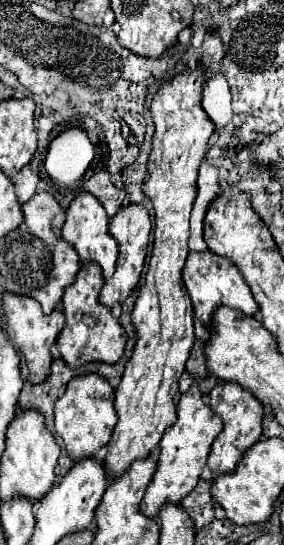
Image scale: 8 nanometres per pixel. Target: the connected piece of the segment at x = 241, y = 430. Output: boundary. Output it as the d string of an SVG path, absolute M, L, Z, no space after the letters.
M222 382L212 388L208 394L208 404L212 410L224 420L224 430L218 434L218 438L212 444L212 452L208 456L208 468L216 474L232 472L234 466L242 460L242 454L256 444L262 438L262 418L264 418L264 408L262 404L240 384L236 382Z

